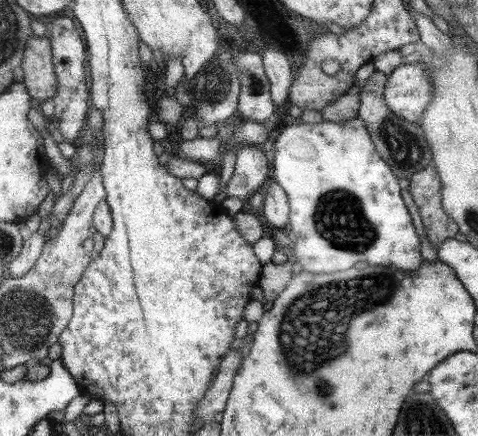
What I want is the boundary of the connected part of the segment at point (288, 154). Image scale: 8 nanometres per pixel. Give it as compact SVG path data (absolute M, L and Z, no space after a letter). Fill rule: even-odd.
M356 116L343 122L324 121L321 124L300 123L297 126L288 126L280 130L280 134L275 139L274 151L274 180L287 192L290 199L290 220L287 231L292 231L296 235L296 242L292 254L295 262L298 262L306 272L314 274L332 274L340 270L352 268L356 262L368 262L374 266L390 266L404 271L416 271L422 265L420 258L420 240L414 232L414 224L410 218L410 212L402 200L400 186L398 186L398 175L392 171L391 165L376 150L375 143L372 142L371 134L367 131L367 126Z

